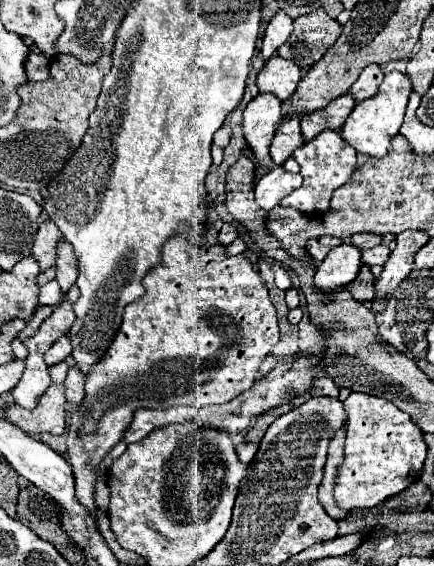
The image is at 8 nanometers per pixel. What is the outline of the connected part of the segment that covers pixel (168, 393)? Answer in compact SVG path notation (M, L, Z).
M210 216L200 232L182 224L164 244L162 262L144 276L142 284L146 294L126 306L122 326L110 344L108 354L104 354L88 372L86 398L72 414L68 430L68 462L76 478L76 496L92 516L96 516L96 468L104 454L122 440L132 414L138 408L164 410L172 406L202 408L208 404L226 404L254 386L260 364L280 340L276 308L270 302L264 278L254 270L246 256L226 256L226 246L220 244L218 230L210 226Z

